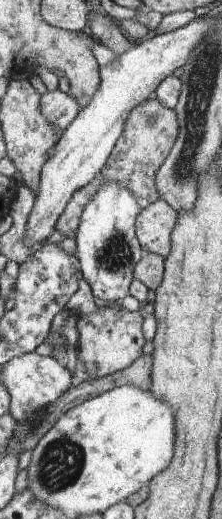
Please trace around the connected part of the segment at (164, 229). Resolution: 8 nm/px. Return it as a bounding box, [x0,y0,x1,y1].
[134,199,178,257]

